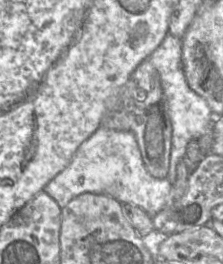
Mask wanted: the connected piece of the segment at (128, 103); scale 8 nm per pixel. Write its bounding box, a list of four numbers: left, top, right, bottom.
[101,59,172,179]

